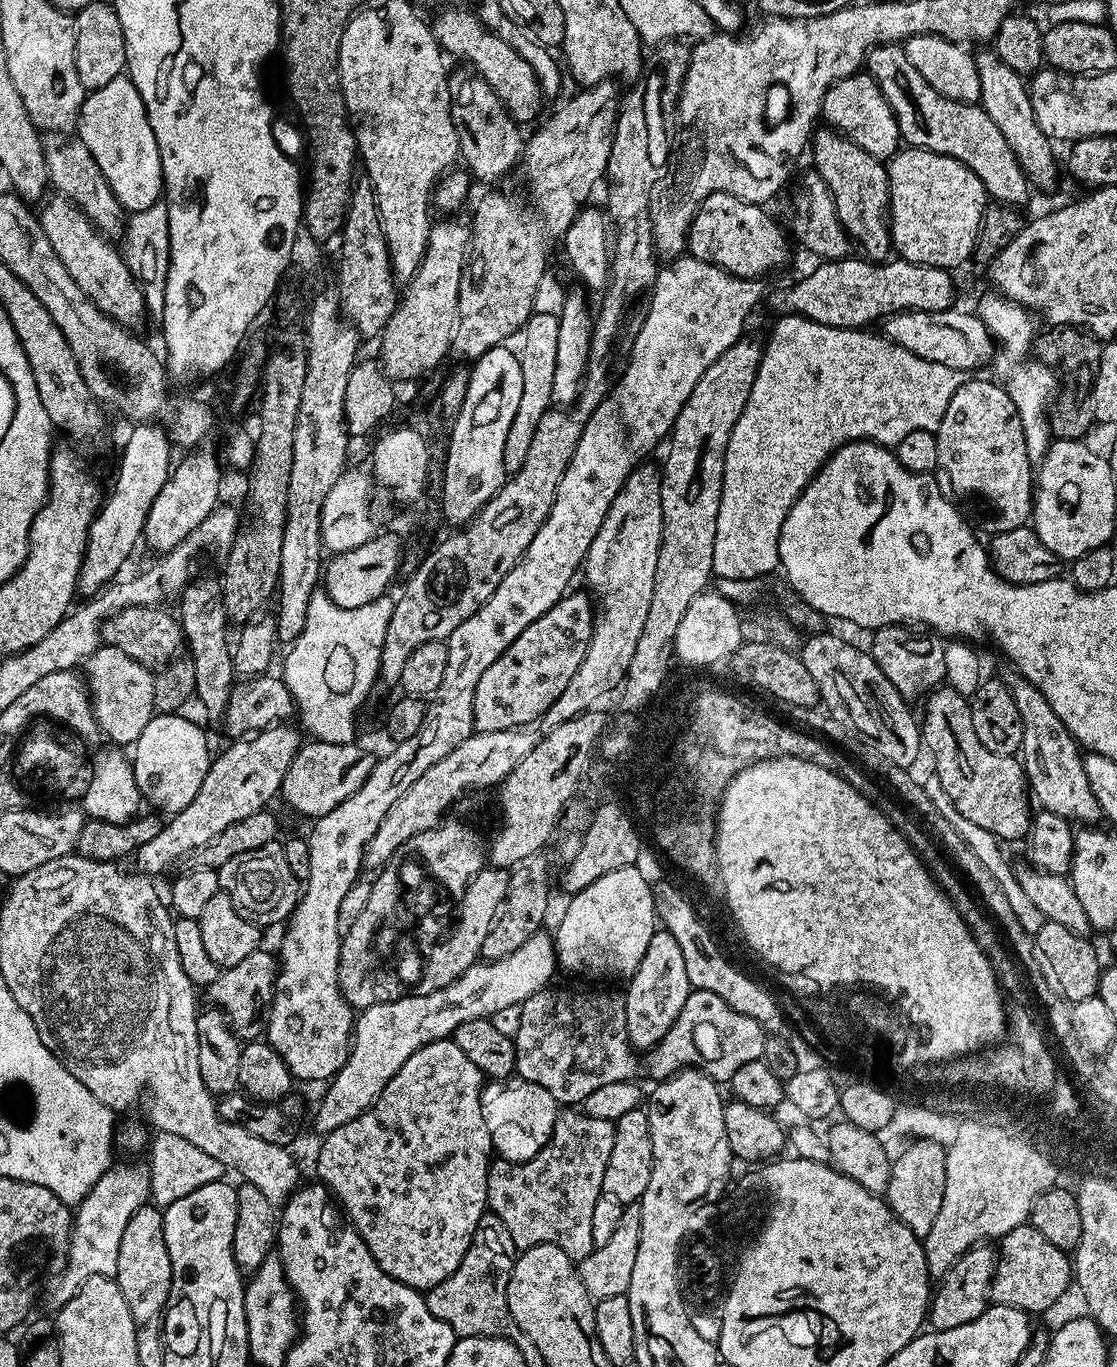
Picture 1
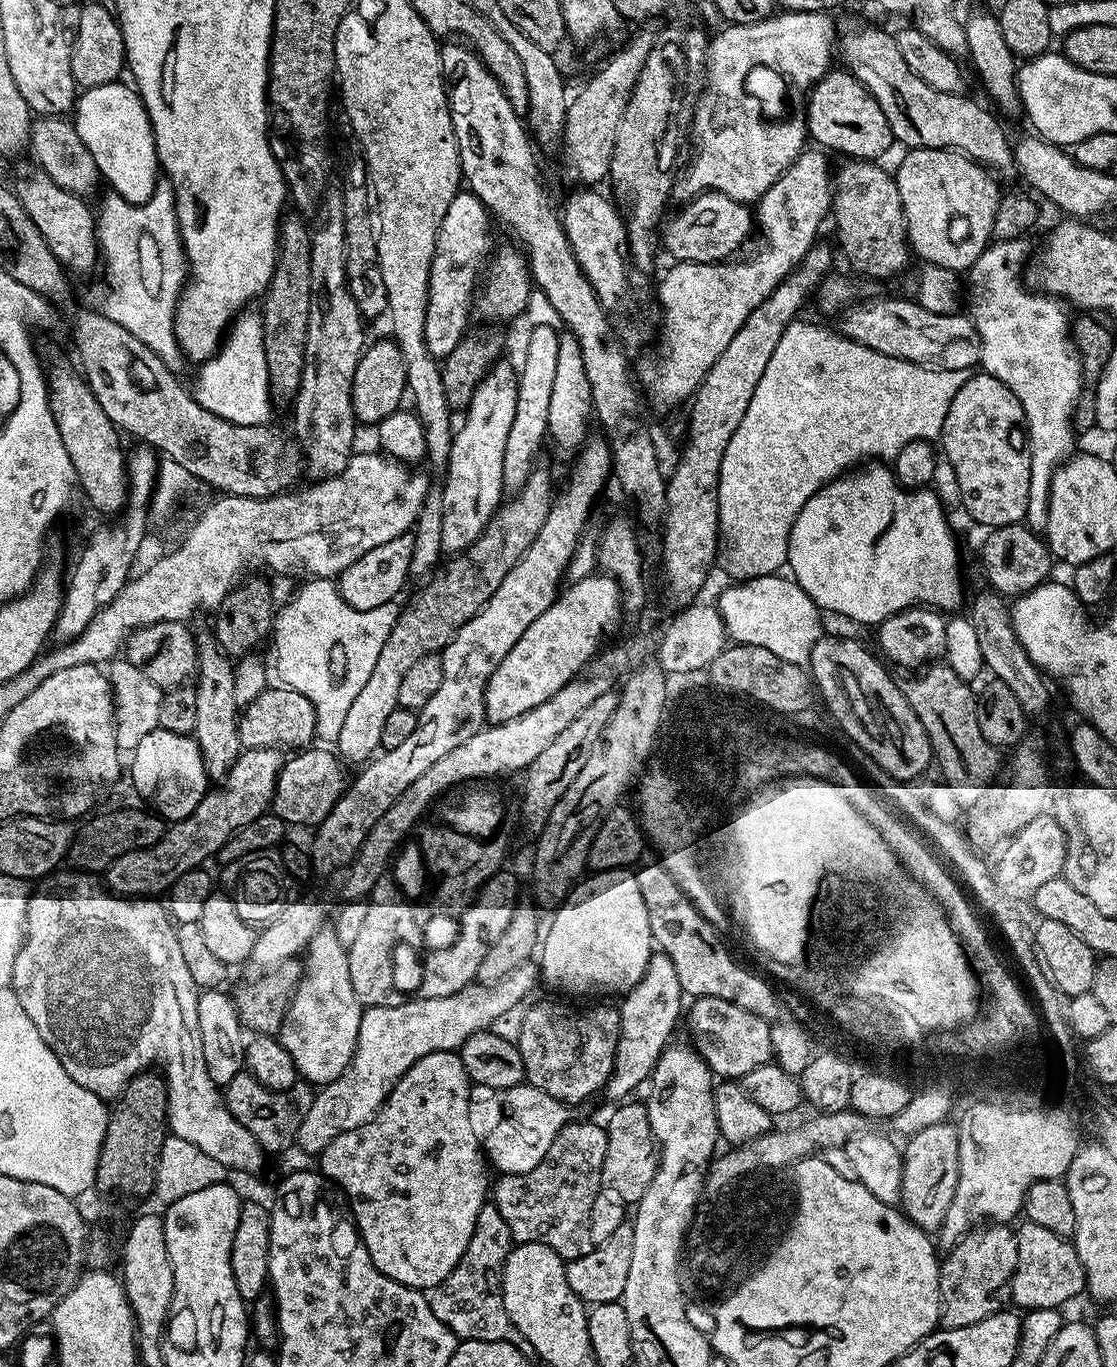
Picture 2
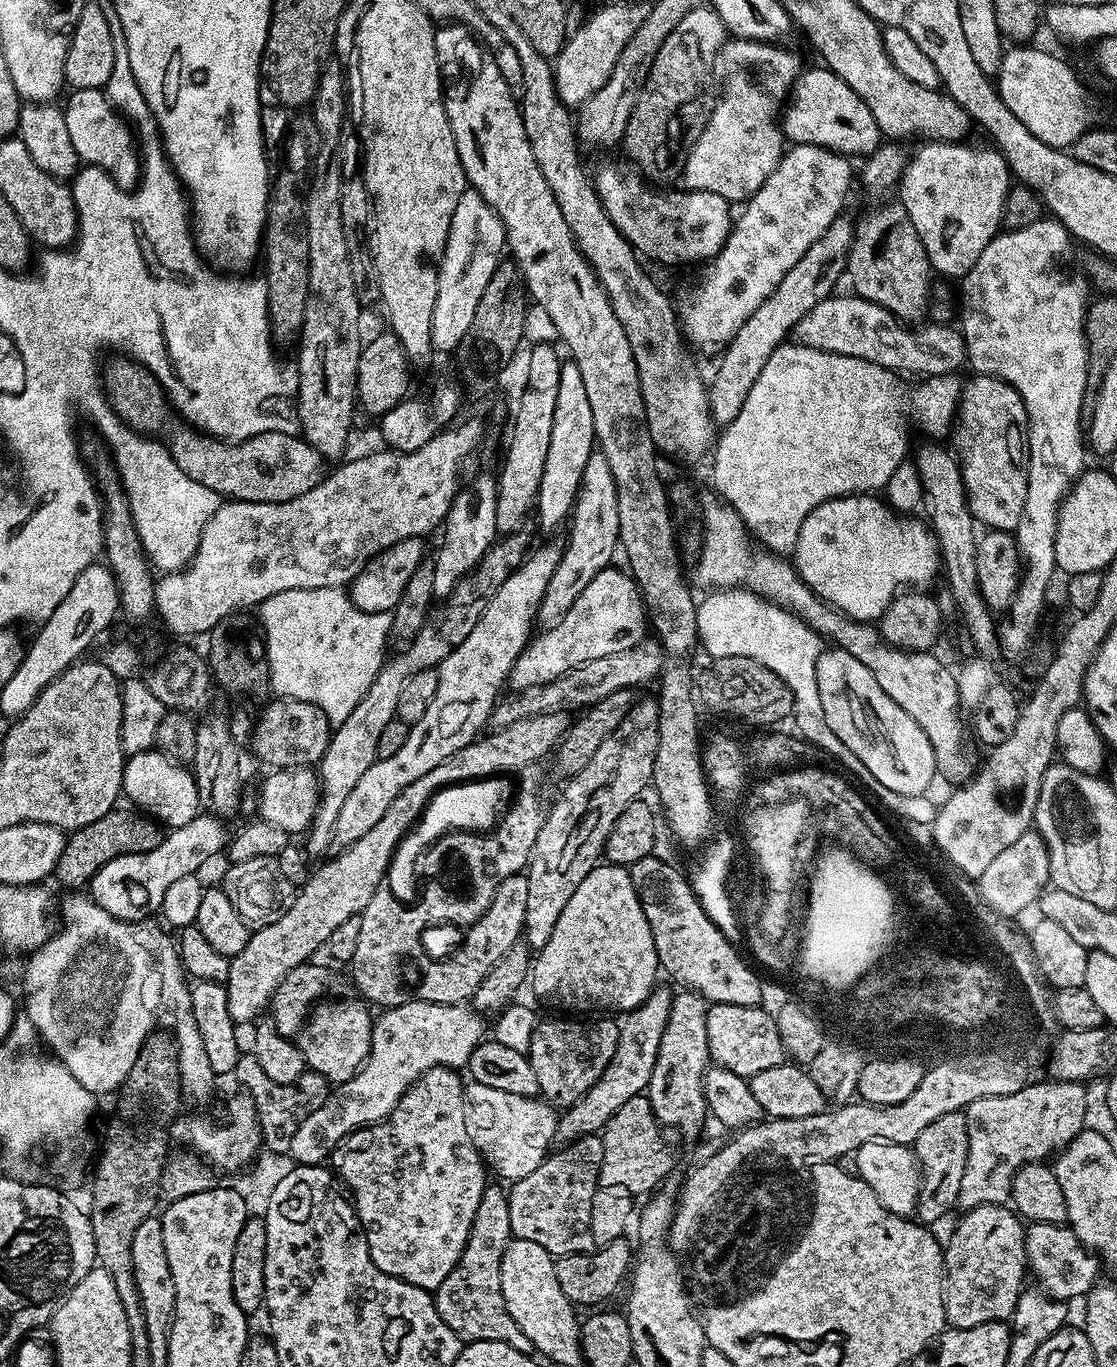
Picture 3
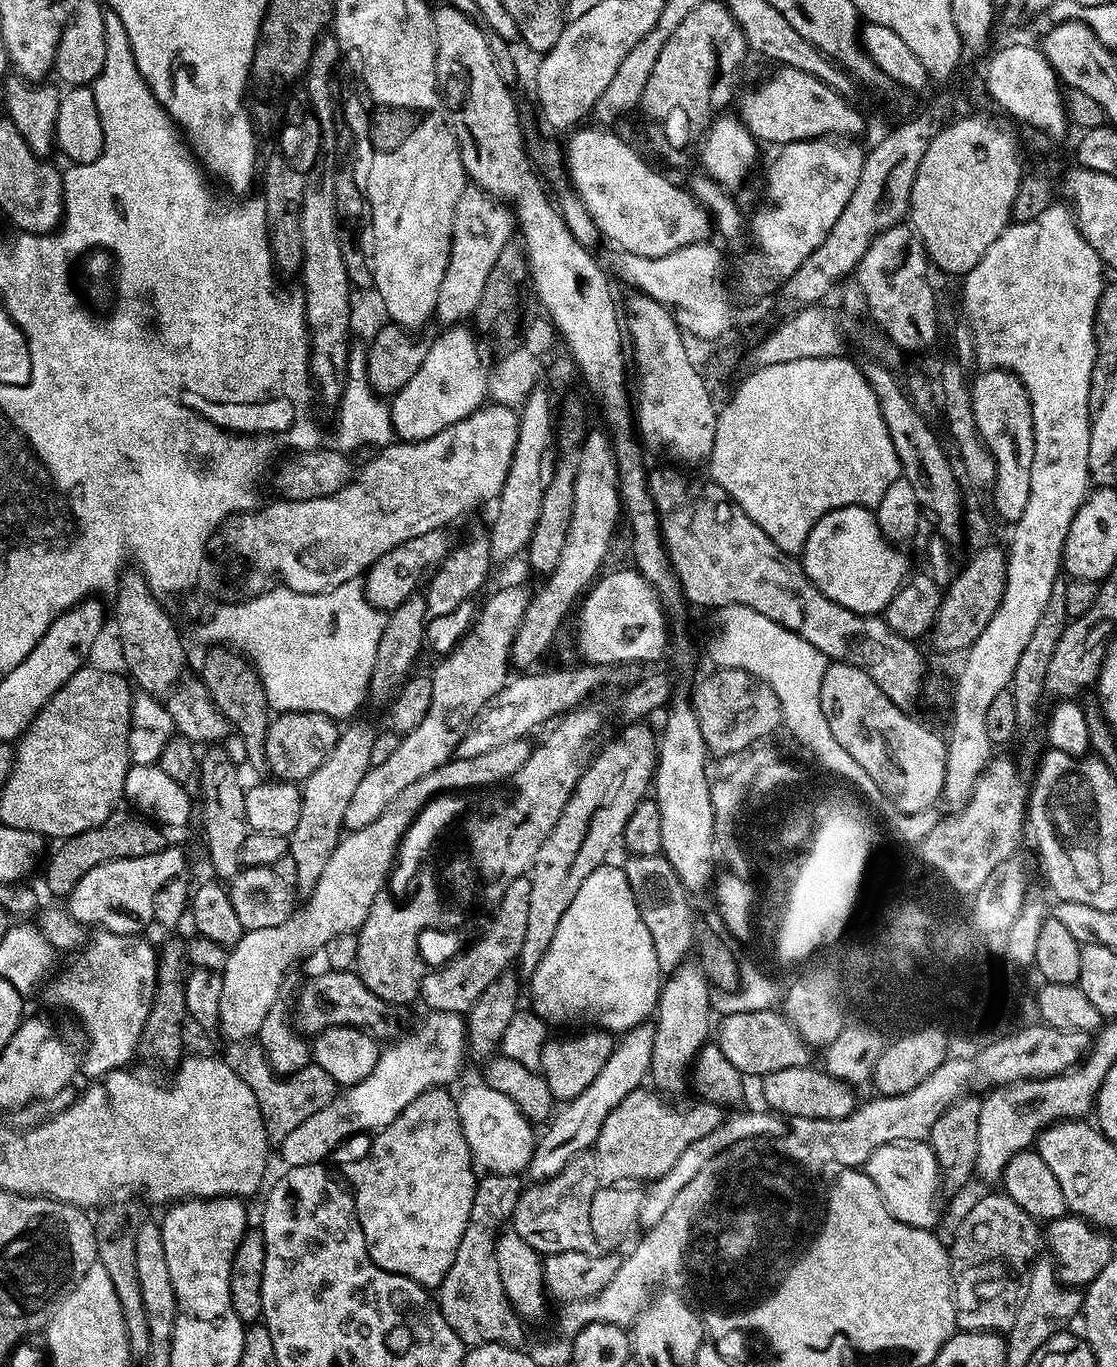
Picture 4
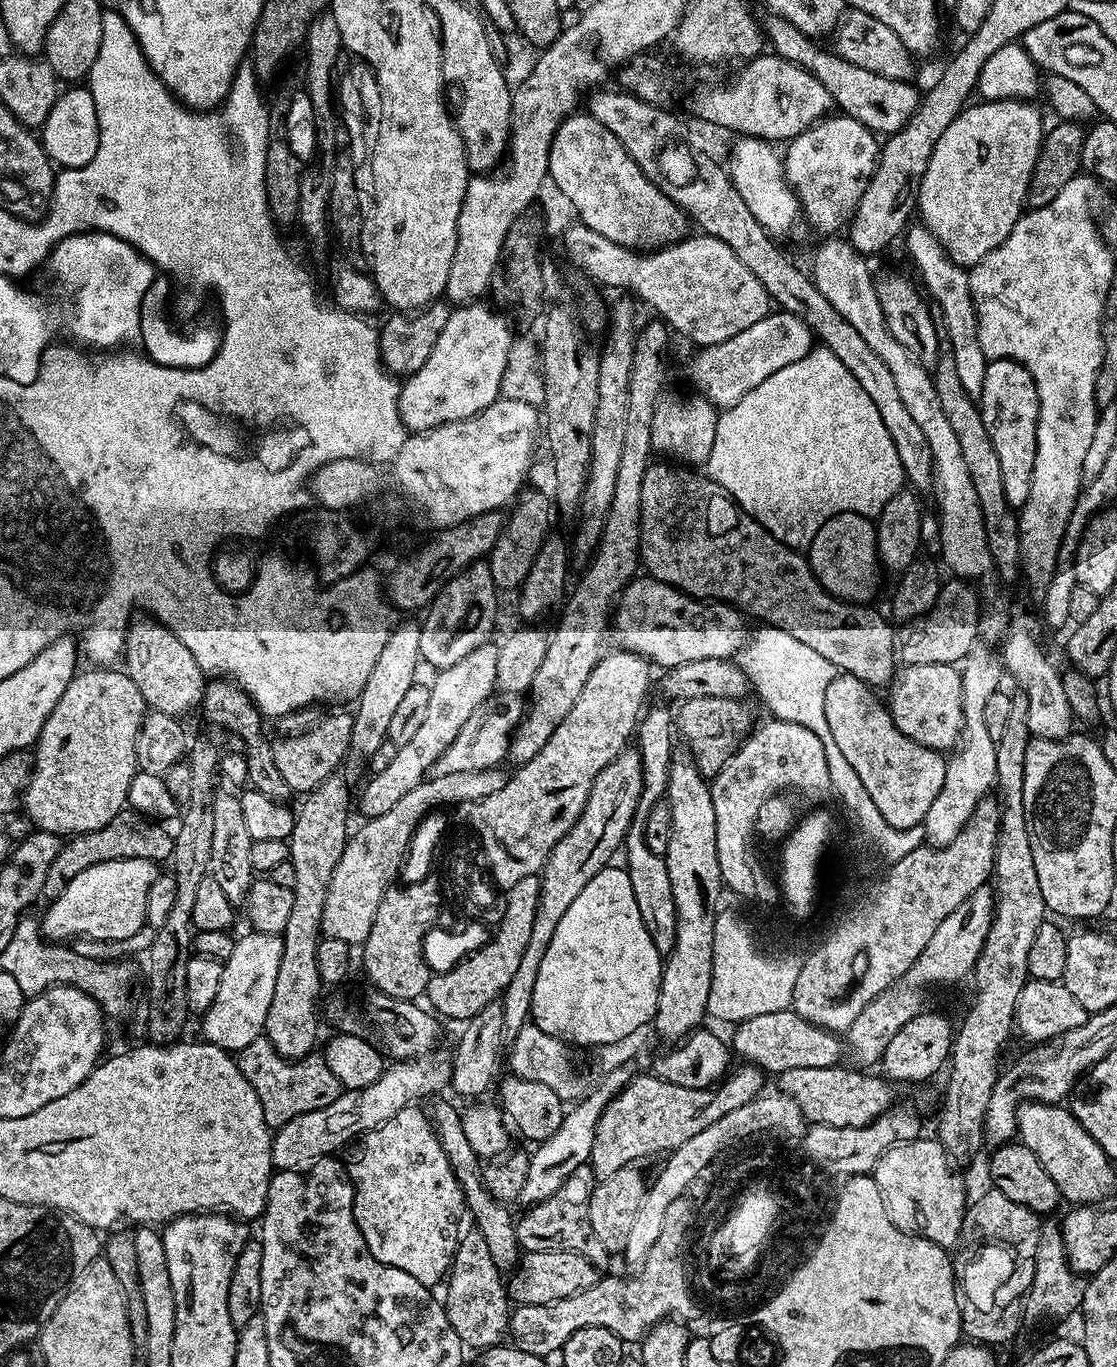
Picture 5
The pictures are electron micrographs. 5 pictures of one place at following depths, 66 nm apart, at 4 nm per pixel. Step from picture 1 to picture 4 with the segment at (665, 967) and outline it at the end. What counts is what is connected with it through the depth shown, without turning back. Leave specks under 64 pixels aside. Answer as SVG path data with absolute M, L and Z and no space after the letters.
M645 1022L634 1026L629 1032L623 1033L615 1041L610 1058L606 1058L606 1066L602 1066L598 1078L578 1094L578 1098L561 1103L555 1109L548 1128L535 1141L533 1156L526 1169L533 1181L551 1180L578 1154L589 1151L598 1138L598 1130L602 1130L602 1122L606 1122L606 1114L626 1098L635 1088L641 1087L649 1079L652 1071L652 1055L654 1054L654 1034L656 1025Z

